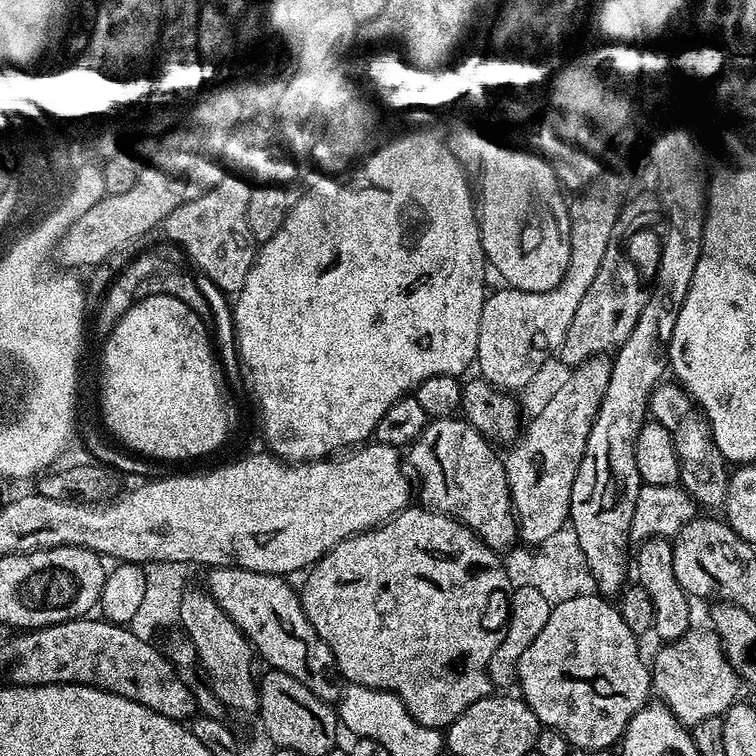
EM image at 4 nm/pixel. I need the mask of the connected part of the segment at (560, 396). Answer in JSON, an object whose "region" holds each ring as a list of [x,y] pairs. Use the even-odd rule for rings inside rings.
{"region":[[[607,355],[591,356],[586,362],[575,365],[571,369],[567,383],[559,388],[559,392],[551,398],[551,403],[547,404],[537,417],[527,421],[528,429],[523,429],[522,435],[511,445],[513,448],[509,450],[508,456],[506,452],[503,457],[512,508],[516,511],[518,536],[525,545],[535,546],[545,542],[546,538],[557,533],[558,528],[569,521],[570,490],[574,490],[574,478],[584,457],[586,438],[590,438],[590,430],[602,406],[602,398],[606,394],[606,388],[610,386],[611,373],[612,360]]]}

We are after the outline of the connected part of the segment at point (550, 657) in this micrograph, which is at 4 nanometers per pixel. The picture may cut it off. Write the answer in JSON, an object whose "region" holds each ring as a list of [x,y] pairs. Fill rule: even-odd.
{"region":[[[595,594],[553,604],[550,619],[546,621],[546,626],[542,626],[538,638],[526,646],[516,671],[519,695],[530,706],[530,710],[534,710],[541,725],[561,732],[576,750],[603,750],[611,744],[619,745],[634,714],[638,714],[638,710],[649,703],[653,695],[652,670],[649,661],[640,657],[641,641],[630,630],[630,626],[622,622],[619,607],[608,600],[611,599]]]}

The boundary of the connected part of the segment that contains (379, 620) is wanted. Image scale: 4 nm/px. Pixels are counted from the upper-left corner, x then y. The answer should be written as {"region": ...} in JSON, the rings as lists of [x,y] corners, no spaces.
{"region":[[[409,506],[402,509],[393,520],[387,520],[385,524],[381,524],[379,528],[371,528],[368,532],[360,532],[356,536],[338,542],[338,546],[330,549],[307,573],[307,576],[308,581],[300,592],[304,613],[306,618],[310,618],[322,642],[330,646],[336,659],[336,667],[339,668],[341,677],[348,684],[361,684],[367,688],[393,692],[398,698],[402,698],[406,710],[419,724],[441,730],[447,729],[448,725],[454,722],[454,718],[458,718],[458,714],[466,710],[466,706],[489,695],[488,667],[494,650],[498,650],[498,642],[502,642],[504,629],[508,623],[510,585],[503,559],[460,520],[455,520],[453,516],[447,516],[441,512],[434,512],[431,508]]]}

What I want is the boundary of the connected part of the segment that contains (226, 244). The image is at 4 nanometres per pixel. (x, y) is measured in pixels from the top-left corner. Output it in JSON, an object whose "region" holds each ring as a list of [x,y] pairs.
{"region":[[[225,174],[214,190],[202,194],[202,198],[194,198],[194,202],[186,202],[186,206],[178,206],[162,225],[162,232],[177,244],[175,247],[226,294],[242,290],[258,251],[258,241],[250,234],[250,222],[246,222],[246,209],[253,189],[247,182],[243,175]]]}

